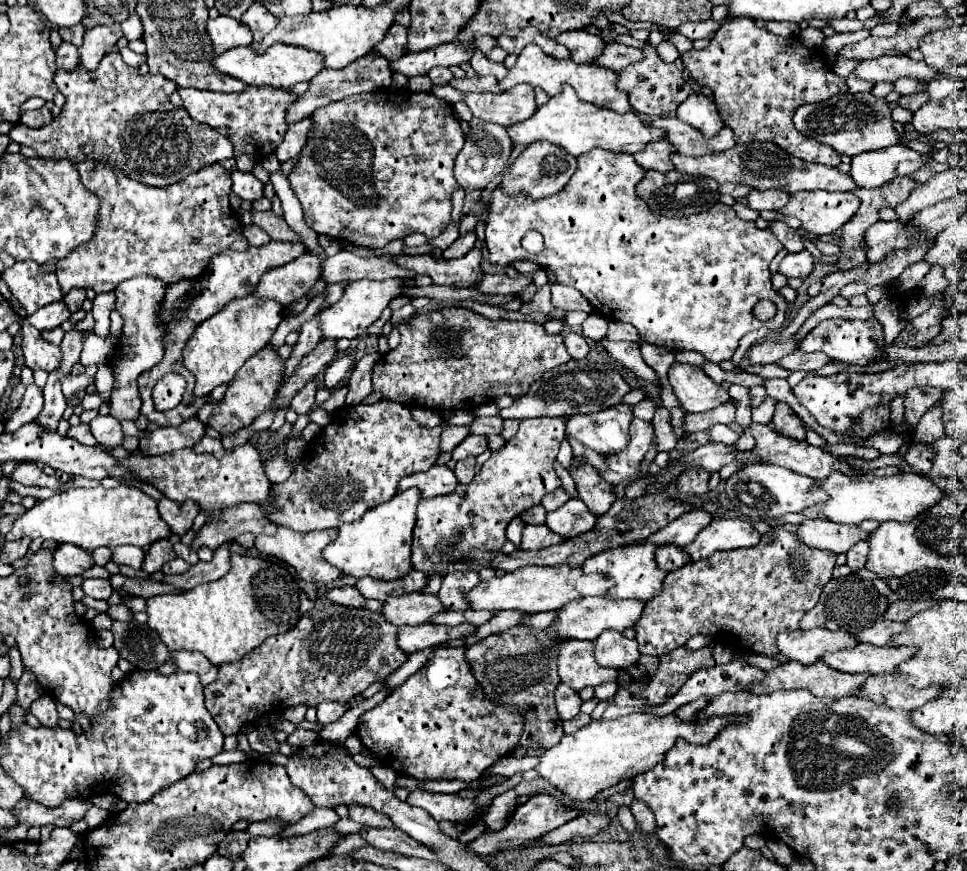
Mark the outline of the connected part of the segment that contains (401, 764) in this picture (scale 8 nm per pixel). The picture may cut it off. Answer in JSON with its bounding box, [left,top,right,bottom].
[357,646,525,782]

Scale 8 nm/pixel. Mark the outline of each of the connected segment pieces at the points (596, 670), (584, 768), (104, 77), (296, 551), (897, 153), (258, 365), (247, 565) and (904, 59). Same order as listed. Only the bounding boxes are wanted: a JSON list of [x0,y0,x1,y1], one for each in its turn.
[[557,640,618,692],[535,712,745,802],[9,50,233,188],[255,528,343,584],[851,144,931,188],[207,344,285,436],[147,554,313,666],[855,56,939,82]]

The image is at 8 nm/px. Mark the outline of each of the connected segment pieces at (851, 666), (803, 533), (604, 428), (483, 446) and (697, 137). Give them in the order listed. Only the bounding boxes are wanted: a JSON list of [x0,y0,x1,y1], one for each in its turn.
[[821,644,917,674],[797,520,869,554],[567,404,633,456],[453,436,487,460],[659,116,735,156]]

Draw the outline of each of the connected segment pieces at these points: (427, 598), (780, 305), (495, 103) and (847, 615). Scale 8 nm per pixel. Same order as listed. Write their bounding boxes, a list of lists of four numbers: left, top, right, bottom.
[[383,594,445,626],[485,148,787,364],[465,84,537,128],[801,572,889,632]]

